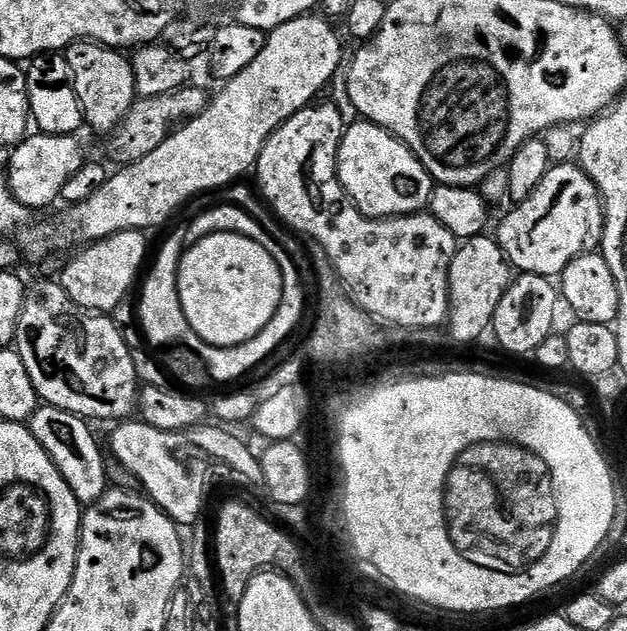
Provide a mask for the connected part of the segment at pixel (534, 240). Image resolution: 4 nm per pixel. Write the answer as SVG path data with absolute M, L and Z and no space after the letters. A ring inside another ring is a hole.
M574 162L556 163L548 167L545 177L541 177L541 185L525 197L499 223L493 232L493 238L505 253L508 264L516 272L525 275L562 276L565 265L582 255L589 255L600 250L603 242L603 198L594 181Z

